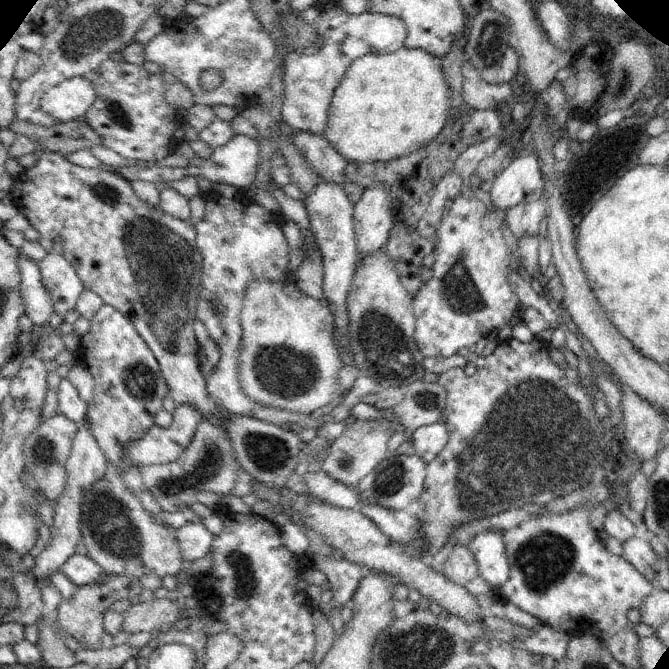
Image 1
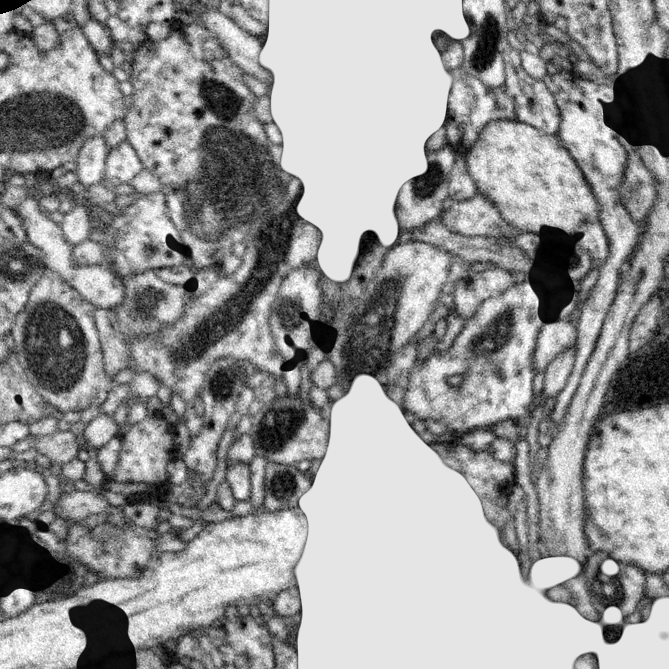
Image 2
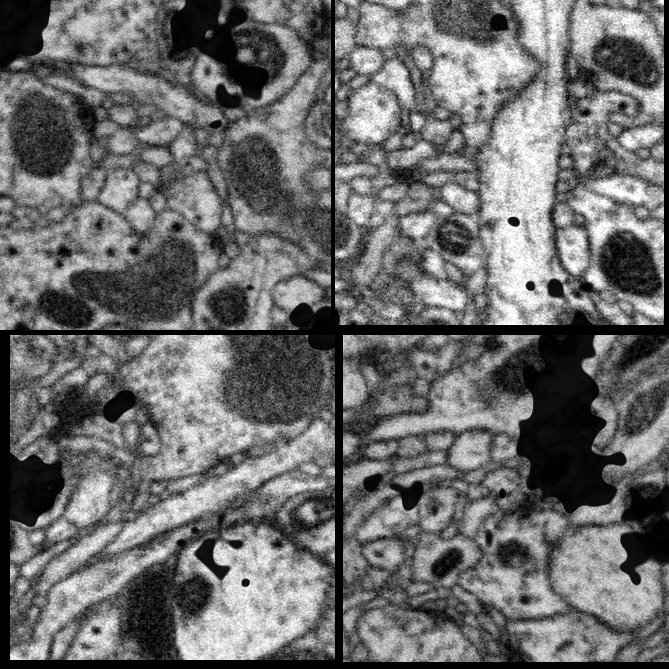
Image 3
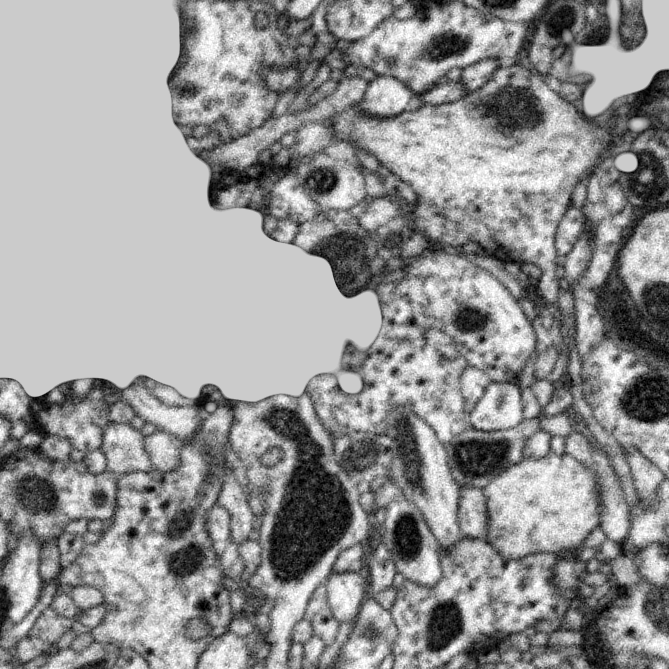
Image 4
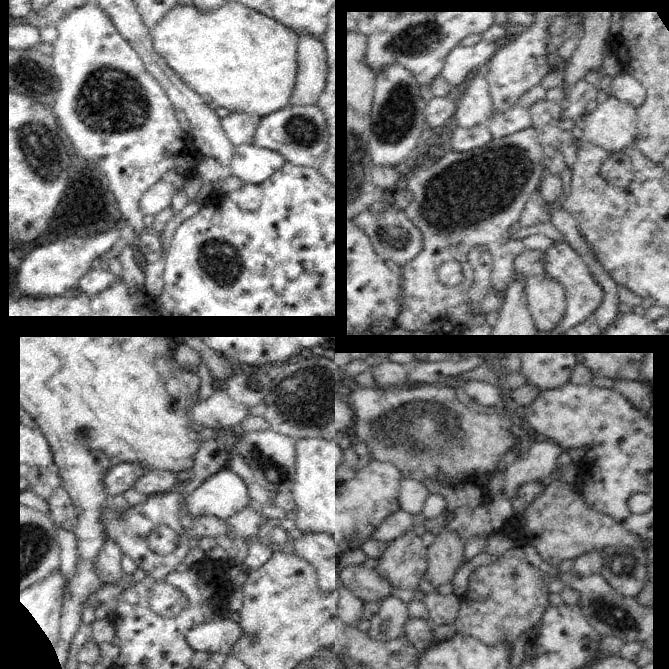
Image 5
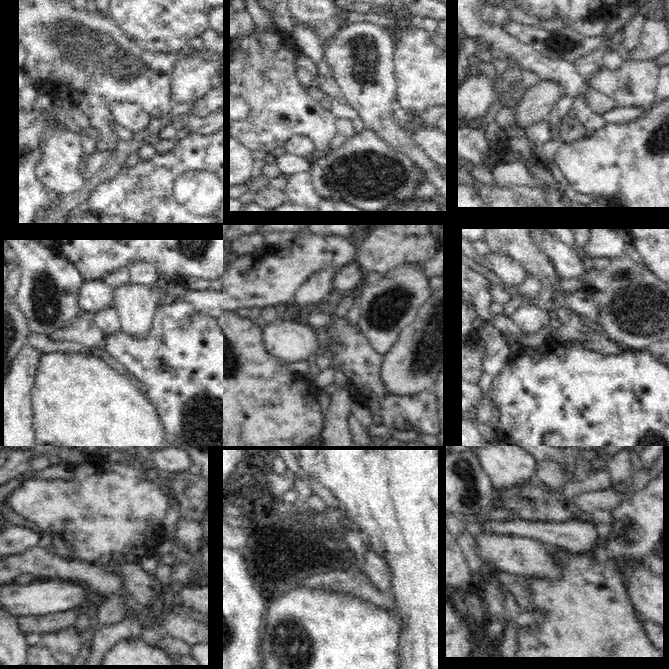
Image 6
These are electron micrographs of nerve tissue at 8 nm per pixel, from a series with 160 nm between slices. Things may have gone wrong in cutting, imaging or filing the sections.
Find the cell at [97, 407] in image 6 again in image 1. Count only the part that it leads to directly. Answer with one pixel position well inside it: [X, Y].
[399, 103]

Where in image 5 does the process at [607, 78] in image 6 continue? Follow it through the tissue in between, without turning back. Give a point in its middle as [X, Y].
[367, 584]

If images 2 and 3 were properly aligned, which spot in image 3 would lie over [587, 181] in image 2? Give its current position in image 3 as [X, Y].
[606, 607]

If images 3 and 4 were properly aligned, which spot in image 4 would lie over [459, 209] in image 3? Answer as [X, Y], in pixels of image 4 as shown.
[297, 164]

